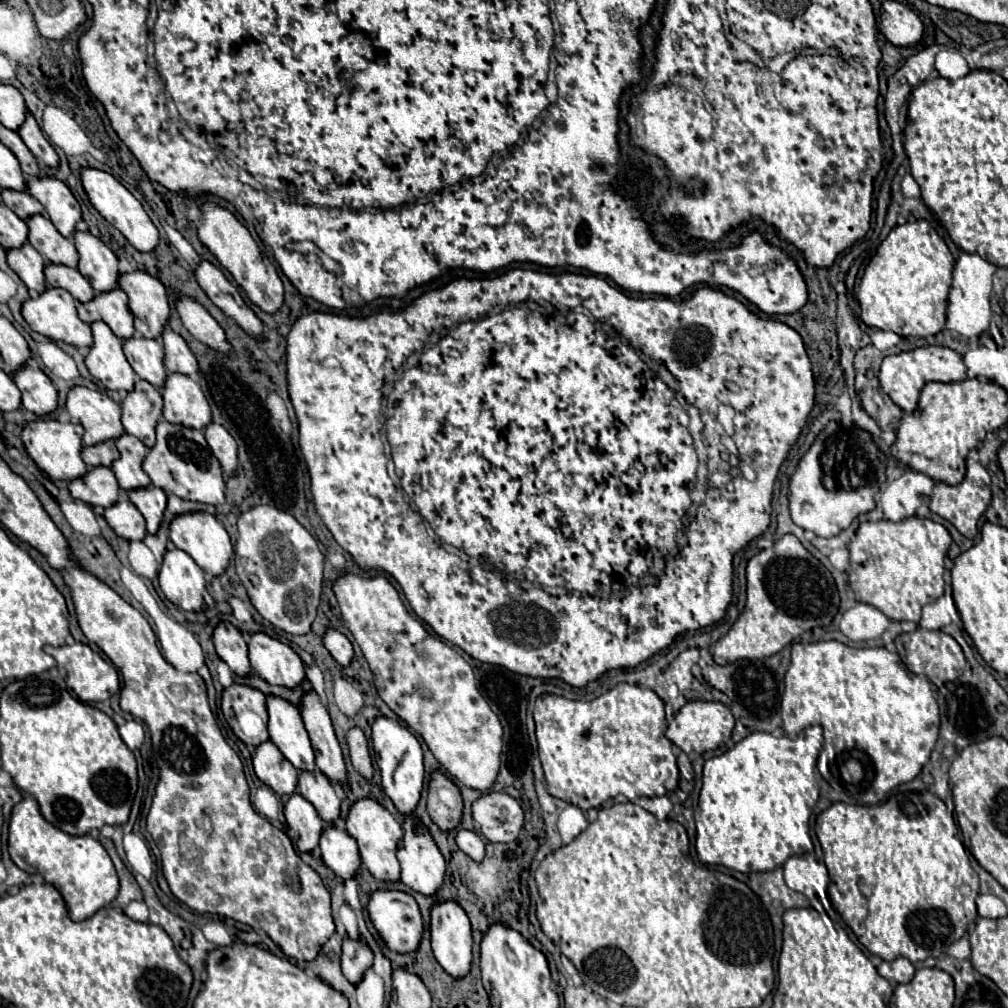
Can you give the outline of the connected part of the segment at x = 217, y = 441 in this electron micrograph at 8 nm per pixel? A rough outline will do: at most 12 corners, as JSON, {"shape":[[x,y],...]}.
{"shape":[[210,423],[204,435],[222,471],[238,471],[236,441],[222,425]]}

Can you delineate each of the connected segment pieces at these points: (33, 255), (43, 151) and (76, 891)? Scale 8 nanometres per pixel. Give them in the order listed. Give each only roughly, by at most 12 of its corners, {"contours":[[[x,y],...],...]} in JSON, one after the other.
{"contours":[[[32,245],[8,251],[8,265],[30,295],[48,289],[44,257]],[[28,115],[18,135],[48,167],[60,159],[34,117]],[[12,807],[8,853],[60,891],[72,921],[118,895],[102,843]]]}

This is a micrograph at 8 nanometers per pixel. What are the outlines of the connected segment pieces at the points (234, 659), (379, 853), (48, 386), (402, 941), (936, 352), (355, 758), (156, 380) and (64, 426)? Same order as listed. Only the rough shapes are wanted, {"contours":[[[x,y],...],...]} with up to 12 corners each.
{"contours":[[[230,623],[212,635],[218,657],[240,677],[250,675],[244,635]],[[372,799],[356,801],[346,831],[378,881],[398,881],[402,825]],[[22,367],[14,383],[22,407],[38,417],[58,407],[58,391],[38,369]],[[376,891],[368,913],[390,951],[418,949],[424,933],[414,897]],[[948,347],[884,357],[880,385],[906,413],[928,381],[966,379]],[[358,727],[348,731],[354,769],[370,781],[374,775],[368,741]],[[134,335],[124,355],[140,379],[164,385],[164,351],[156,339]],[[38,419],[24,427],[28,455],[50,477],[86,475],[82,425]]]}

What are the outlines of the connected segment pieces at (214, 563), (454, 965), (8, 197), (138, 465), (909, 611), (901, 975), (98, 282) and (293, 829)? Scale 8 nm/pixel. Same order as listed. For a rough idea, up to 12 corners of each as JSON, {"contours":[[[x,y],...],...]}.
{"contours":[[[210,513],[178,515],[176,549],[212,577],[232,557],[230,537]],[[456,901],[432,907],[432,951],[460,979],[472,967],[472,931]],[[2,189],[2,201],[24,221],[46,215],[44,207],[24,191]],[[132,435],[116,439],[112,471],[122,491],[150,485],[142,469],[148,449]],[[930,519],[860,523],[856,601],[920,621],[952,543]],[[906,957],[882,961],[878,973],[894,985],[912,981]],[[92,233],[74,235],[78,269],[96,293],[118,287],[118,259]],[[298,793],[284,805],[288,833],[302,853],[318,847],[324,821]]]}

